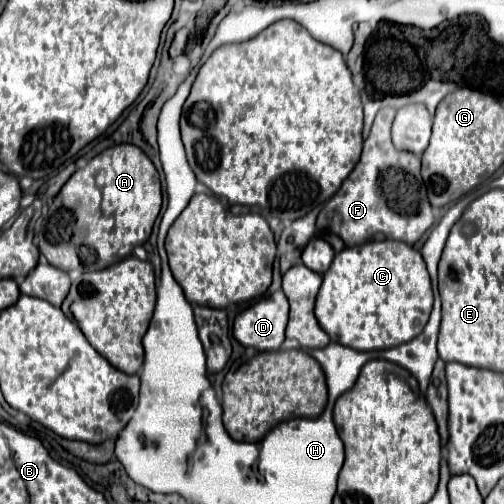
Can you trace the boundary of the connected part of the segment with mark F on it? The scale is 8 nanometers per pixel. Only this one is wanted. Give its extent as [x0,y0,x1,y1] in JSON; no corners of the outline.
[315,108,435,246]

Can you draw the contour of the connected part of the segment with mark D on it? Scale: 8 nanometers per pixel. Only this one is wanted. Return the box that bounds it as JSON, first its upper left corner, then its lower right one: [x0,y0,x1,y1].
[233,290,289,350]

